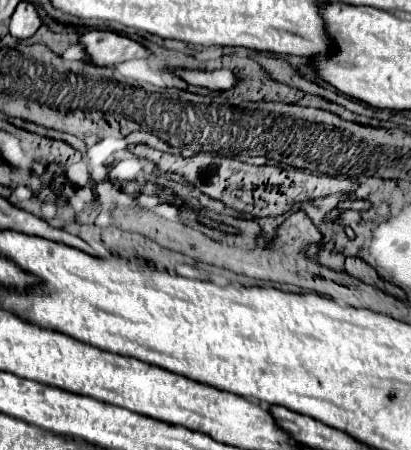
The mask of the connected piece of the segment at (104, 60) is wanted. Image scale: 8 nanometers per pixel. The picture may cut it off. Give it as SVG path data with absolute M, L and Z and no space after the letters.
M107 30L85 32L81 36L81 44L85 46L91 60L101 66L151 56L151 52L143 44L139 44L127 36L121 36L117 32L107 32Z

